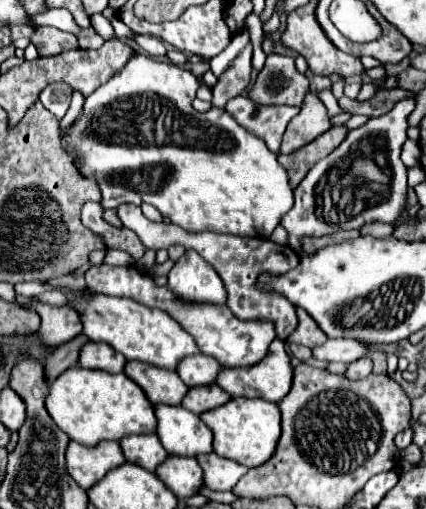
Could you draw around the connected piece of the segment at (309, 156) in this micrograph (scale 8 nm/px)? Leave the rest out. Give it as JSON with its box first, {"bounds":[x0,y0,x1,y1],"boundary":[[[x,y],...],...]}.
{"bounds":[279,125,347,187],"boundary":[[[337,125],[337,127],[331,127],[327,133],[323,133],[321,137],[317,137],[317,141],[311,141],[309,145],[301,147],[299,151],[291,155],[279,155],[279,163],[285,167],[291,187],[297,187],[301,177],[305,177],[305,173],[317,161],[327,157],[345,139],[345,135],[347,135],[347,129]]]}

